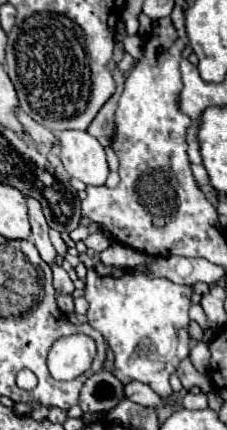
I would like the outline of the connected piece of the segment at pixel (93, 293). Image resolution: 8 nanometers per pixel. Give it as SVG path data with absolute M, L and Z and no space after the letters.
M94 262L88 268L86 276L86 300L90 302L88 308L88 324L96 328L112 348L114 360L114 374L122 384L130 384L134 380L148 384L160 398L168 398L172 394L170 388L170 374L176 372L178 364L188 356L192 348L192 340L188 336L188 310L192 304L192 286L176 286L168 278L152 278L146 270L132 270L132 268L118 268L118 266L104 266L102 262Z

